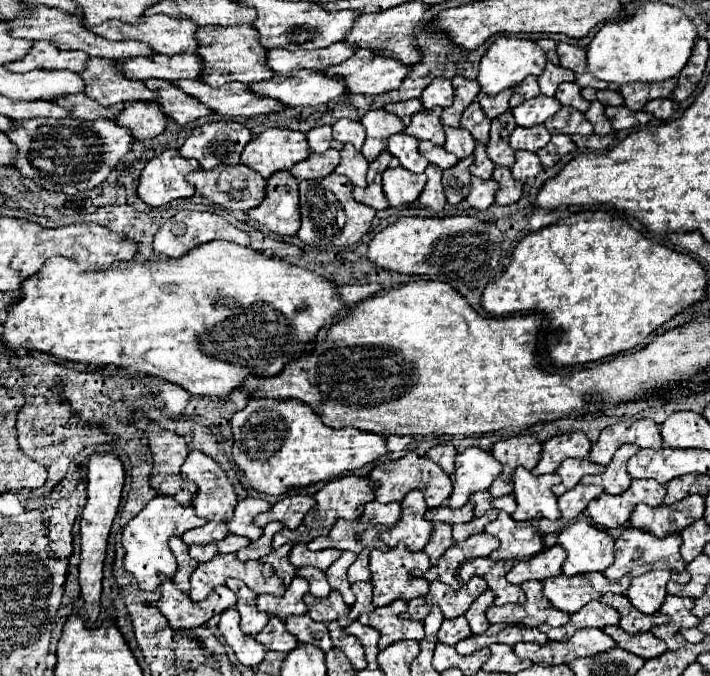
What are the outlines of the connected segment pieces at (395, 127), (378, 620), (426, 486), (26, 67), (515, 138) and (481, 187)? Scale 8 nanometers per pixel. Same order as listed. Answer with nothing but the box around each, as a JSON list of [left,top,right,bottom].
[[361,109,405,161],[359,601,425,649],[369,453,451,507],[5,41,87,73],[511,125,551,151],[467,177,499,209]]

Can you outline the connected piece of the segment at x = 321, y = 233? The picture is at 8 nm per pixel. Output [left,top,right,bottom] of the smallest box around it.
[297,173,375,249]

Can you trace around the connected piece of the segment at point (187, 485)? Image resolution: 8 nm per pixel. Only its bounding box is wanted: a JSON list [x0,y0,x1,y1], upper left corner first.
[137,415,199,505]

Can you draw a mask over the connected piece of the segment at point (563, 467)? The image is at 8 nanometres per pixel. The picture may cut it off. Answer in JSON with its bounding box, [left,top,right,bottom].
[553,459,605,497]

